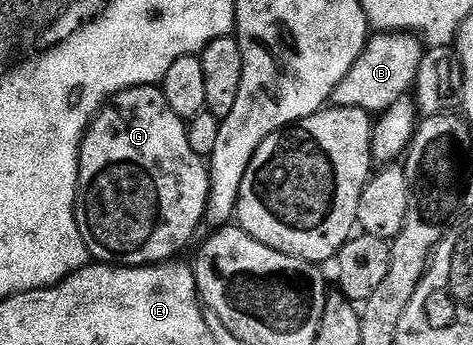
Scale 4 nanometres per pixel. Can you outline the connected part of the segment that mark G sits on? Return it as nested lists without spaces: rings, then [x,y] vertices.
[[[160,86],[129,87],[118,95],[112,96],[109,102],[93,116],[85,138],[81,140],[81,160],[79,161],[79,177],[77,178],[77,224],[79,233],[85,242],[85,248],[96,262],[108,263],[118,267],[148,267],[154,263],[172,260],[189,242],[193,234],[205,223],[205,210],[209,207],[209,169],[206,160],[191,149],[191,141],[187,141],[189,128],[186,120],[171,110],[167,105],[167,97]]]

